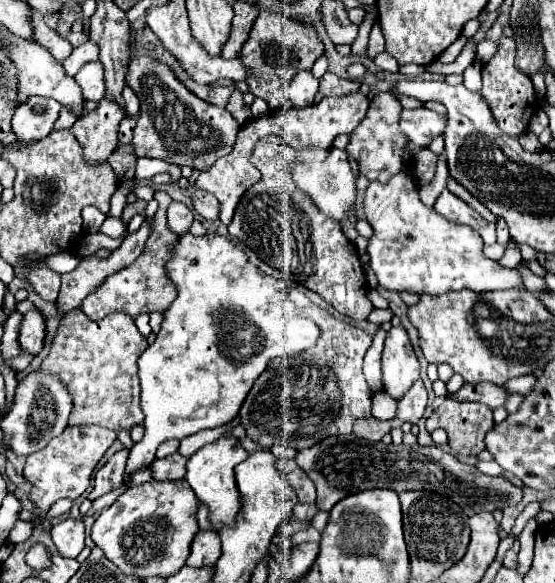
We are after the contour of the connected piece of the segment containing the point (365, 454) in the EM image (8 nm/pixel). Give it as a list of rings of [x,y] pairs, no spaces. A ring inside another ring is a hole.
[[[346,434],[320,440],[312,448],[300,450],[296,454],[296,462],[298,466],[302,466],[302,470],[306,470],[306,474],[316,484],[318,508],[324,512],[330,512],[338,500],[368,488],[390,488],[396,492],[434,490],[458,502],[468,516],[480,514],[480,510],[494,512],[496,508],[514,506],[522,500],[522,490],[512,482],[480,474],[474,466],[460,462],[456,456],[444,452],[440,446],[430,448],[424,448],[420,444],[384,446],[384,442],[372,442],[358,438],[356,434]]]

